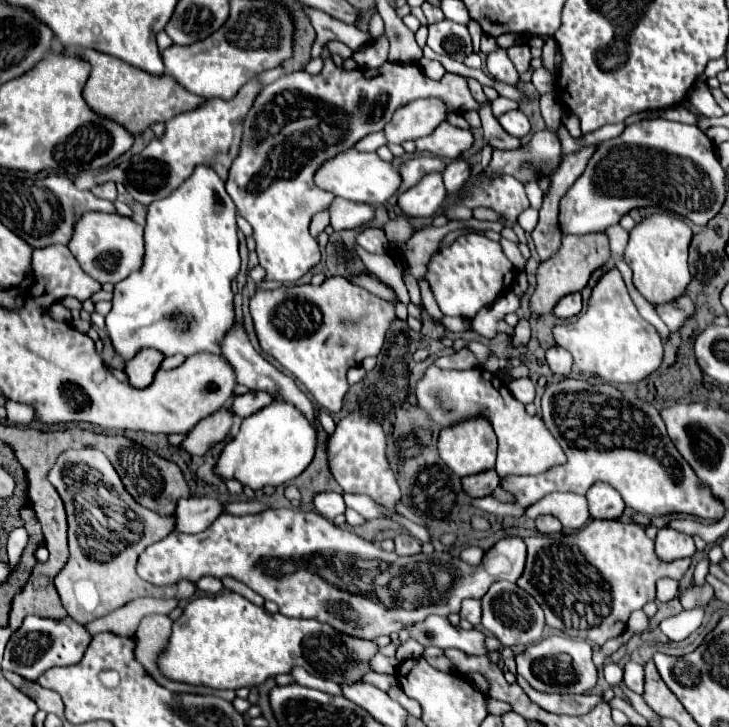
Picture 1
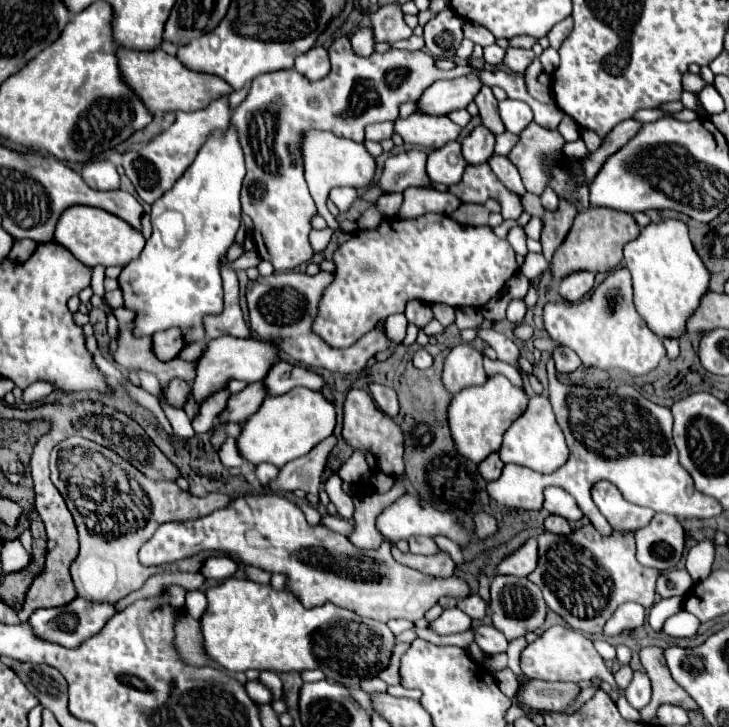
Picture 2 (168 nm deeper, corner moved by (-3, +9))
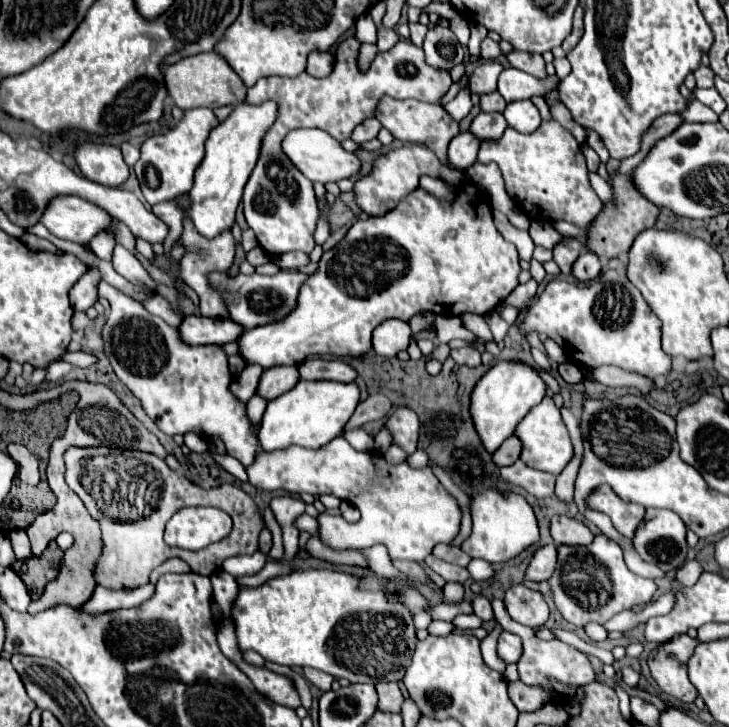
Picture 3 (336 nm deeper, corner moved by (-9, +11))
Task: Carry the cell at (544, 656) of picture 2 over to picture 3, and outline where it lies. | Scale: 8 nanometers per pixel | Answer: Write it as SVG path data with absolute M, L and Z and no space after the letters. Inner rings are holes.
M492 600L492 608L494 608L496 620L502 624L502 628L504 628L506 632L518 634L518 636L522 638L524 652L522 652L522 658L518 660L518 672L520 672L520 680L522 680L524 684L530 684L530 686L540 684L540 686L544 686L544 688L550 688L548 676L554 676L554 678L558 678L558 680L562 680L562 682L566 682L566 684L590 684L590 682L596 680L596 672L594 672L594 668L592 668L592 662L588 664L588 674L586 674L586 680L584 680L584 656L586 656L584 652L580 652L580 650L576 650L574 646L564 644L564 642L560 642L560 640L538 640L538 638L534 636L534 630L532 630L532 628L526 628L526 626L514 622L514 620L508 616L508 612L506 612L506 608L504 608L504 604L502 604L502 600Z

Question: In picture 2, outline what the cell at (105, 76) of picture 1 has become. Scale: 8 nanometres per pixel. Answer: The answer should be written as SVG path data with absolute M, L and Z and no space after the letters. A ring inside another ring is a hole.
M154 48L150 52L140 52L140 50L120 50L118 52L118 62L124 80L136 90L136 94L142 98L142 102L148 106L150 112L162 110L162 112L192 112L206 108L212 100L222 98L224 94L228 96L232 86L224 84L222 78L214 74L204 74L204 72L194 72L186 68L184 64L178 62L176 56L166 54L162 48ZM208 82L210 82L210 96L208 96Z

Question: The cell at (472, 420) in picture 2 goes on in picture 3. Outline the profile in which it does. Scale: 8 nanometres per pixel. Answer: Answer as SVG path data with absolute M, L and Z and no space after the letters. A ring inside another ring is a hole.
M506 360L494 364L476 382L470 396L470 416L486 452L494 454L496 448L514 434L514 428L530 412L530 408L540 404L544 392L546 392L546 384L528 364L514 364Z

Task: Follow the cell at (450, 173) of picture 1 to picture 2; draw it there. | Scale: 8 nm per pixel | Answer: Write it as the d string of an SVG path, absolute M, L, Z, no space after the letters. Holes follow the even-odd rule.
M476 126L464 140L462 140L462 154L470 164L484 164L494 152L496 136L484 126Z

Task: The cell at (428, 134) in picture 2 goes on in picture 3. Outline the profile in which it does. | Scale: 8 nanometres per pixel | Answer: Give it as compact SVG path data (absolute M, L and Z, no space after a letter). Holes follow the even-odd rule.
M382 98L376 118L382 122L384 128L392 132L392 136L400 142L421 144L432 148L432 152L442 158L446 164L446 148L450 140L460 132L458 122L452 120L452 116L438 104L426 104L420 100L394 100L394 98Z

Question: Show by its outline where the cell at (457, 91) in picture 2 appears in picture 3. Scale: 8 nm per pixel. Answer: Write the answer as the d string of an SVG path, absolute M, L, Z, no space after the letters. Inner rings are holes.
M484 62L474 68L472 76L468 78L468 90L470 94L488 94L496 90L496 80L502 72L502 66L498 62Z

